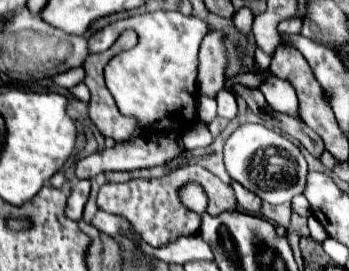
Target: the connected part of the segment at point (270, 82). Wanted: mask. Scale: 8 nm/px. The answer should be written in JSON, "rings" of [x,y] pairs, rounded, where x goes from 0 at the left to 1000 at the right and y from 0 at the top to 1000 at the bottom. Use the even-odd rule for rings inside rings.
{"rings":[[[774,280],[745,317],[745,332],[762,354],[762,376],[785,406],[819,413],[819,421],[837,421],[837,428],[854,428],[854,362],[848,362],[848,332],[842,332],[842,317],[831,317],[831,303],[802,295],[791,280]]]}

